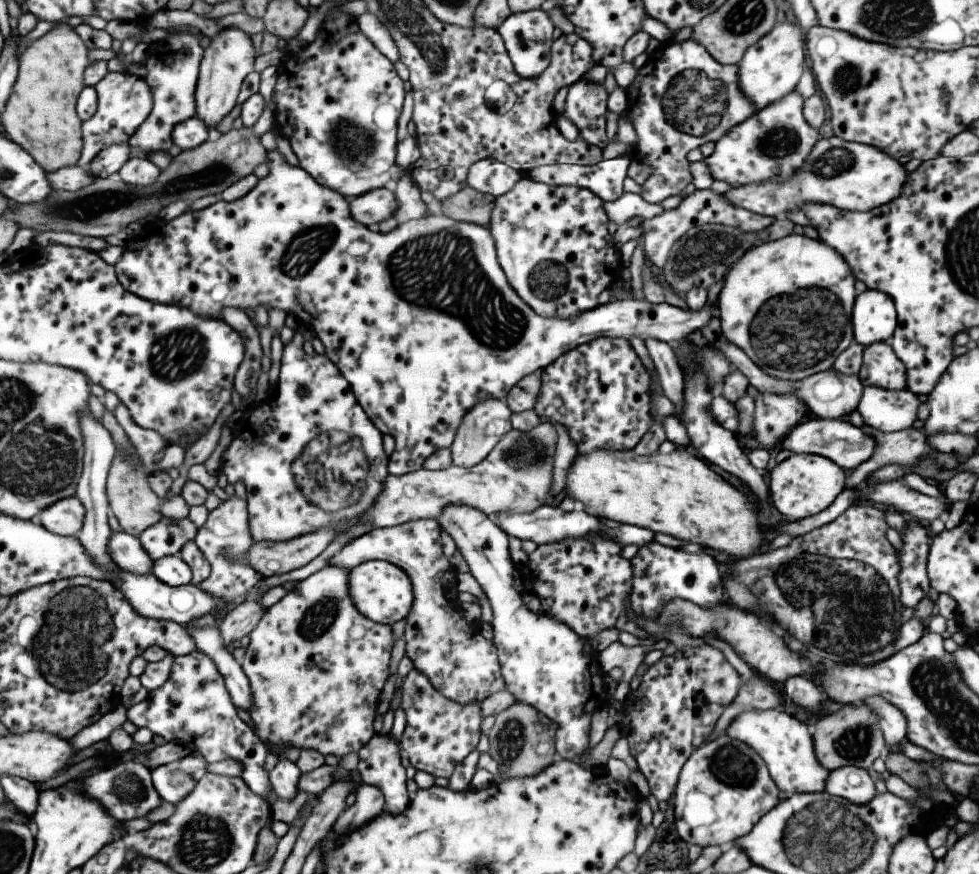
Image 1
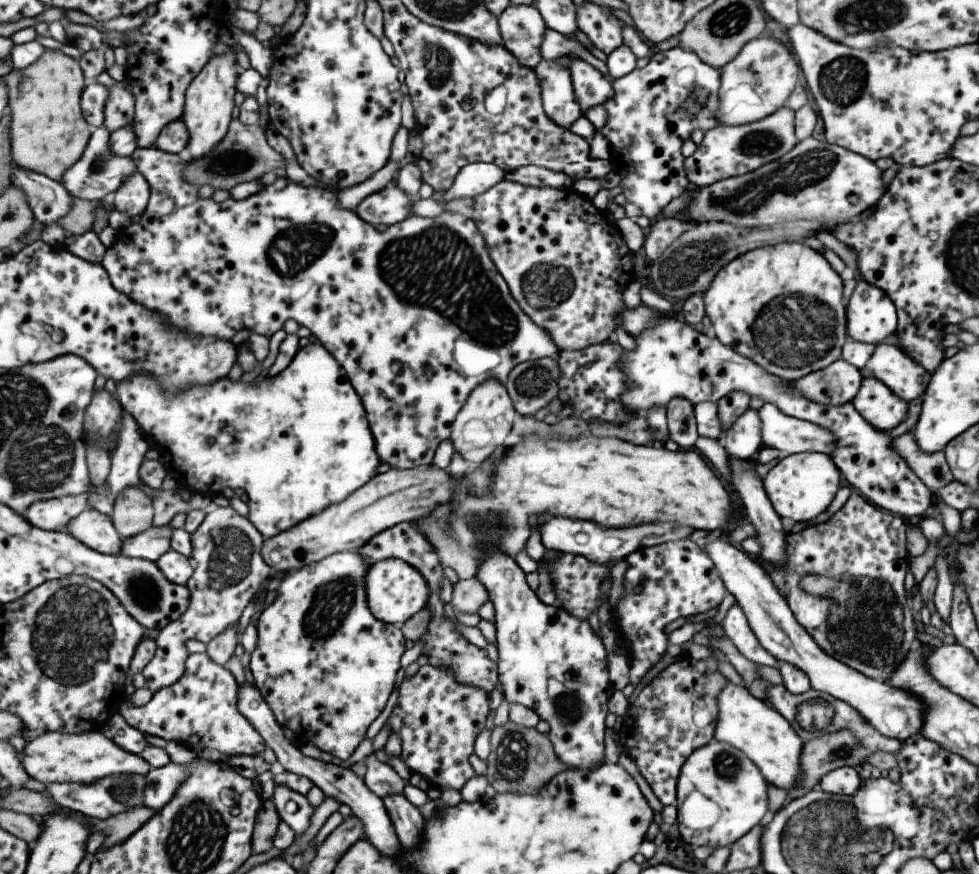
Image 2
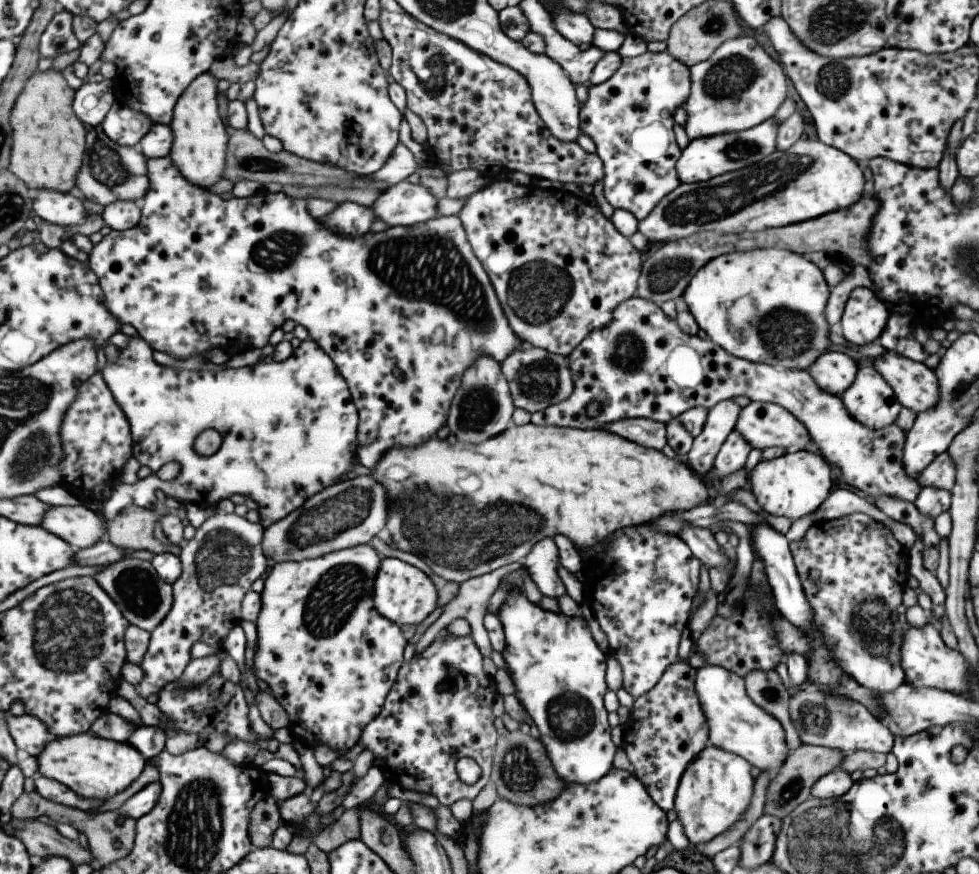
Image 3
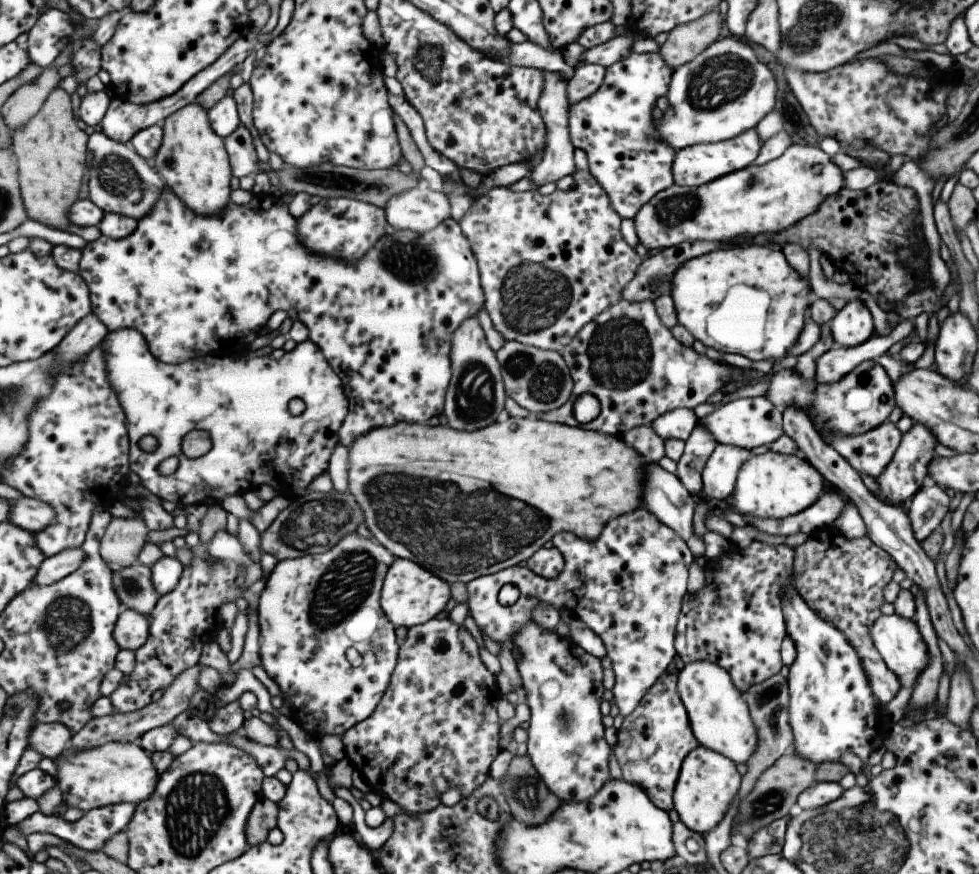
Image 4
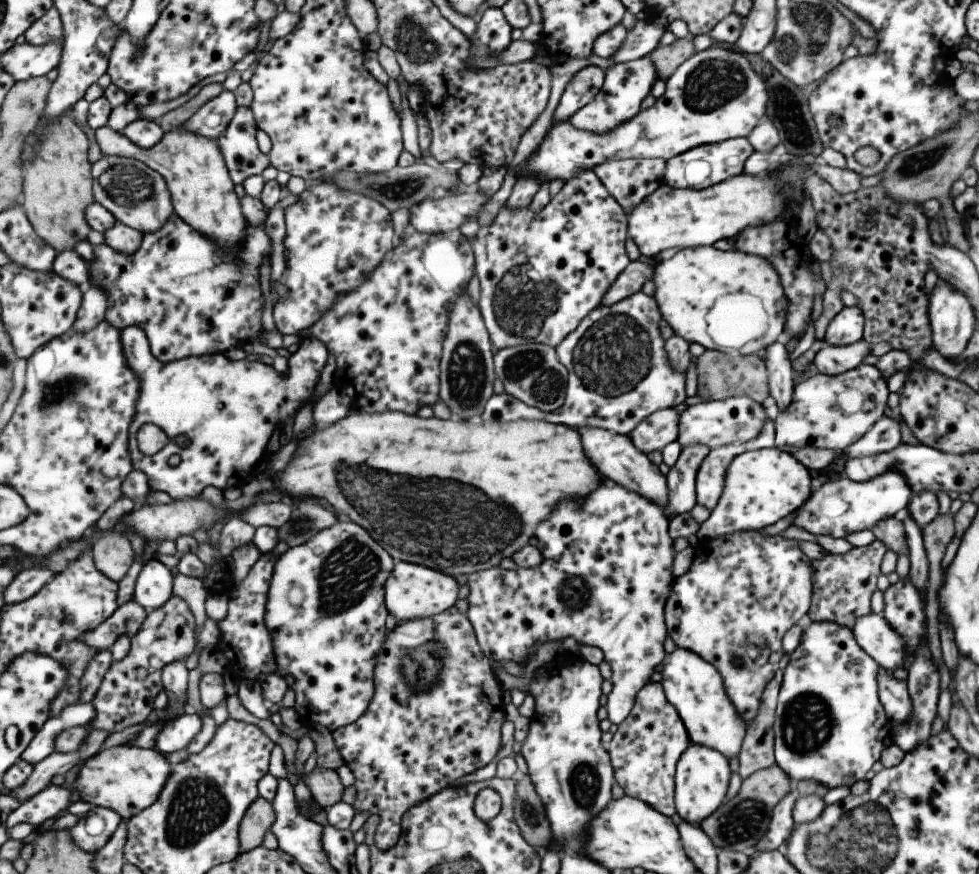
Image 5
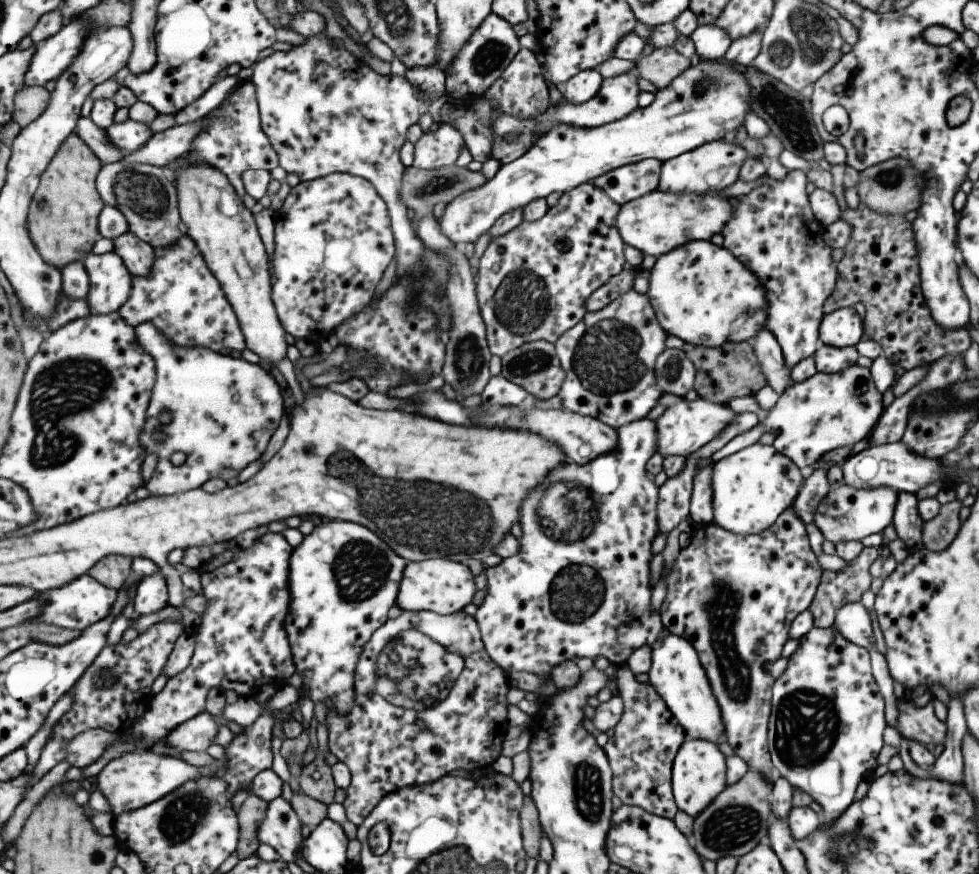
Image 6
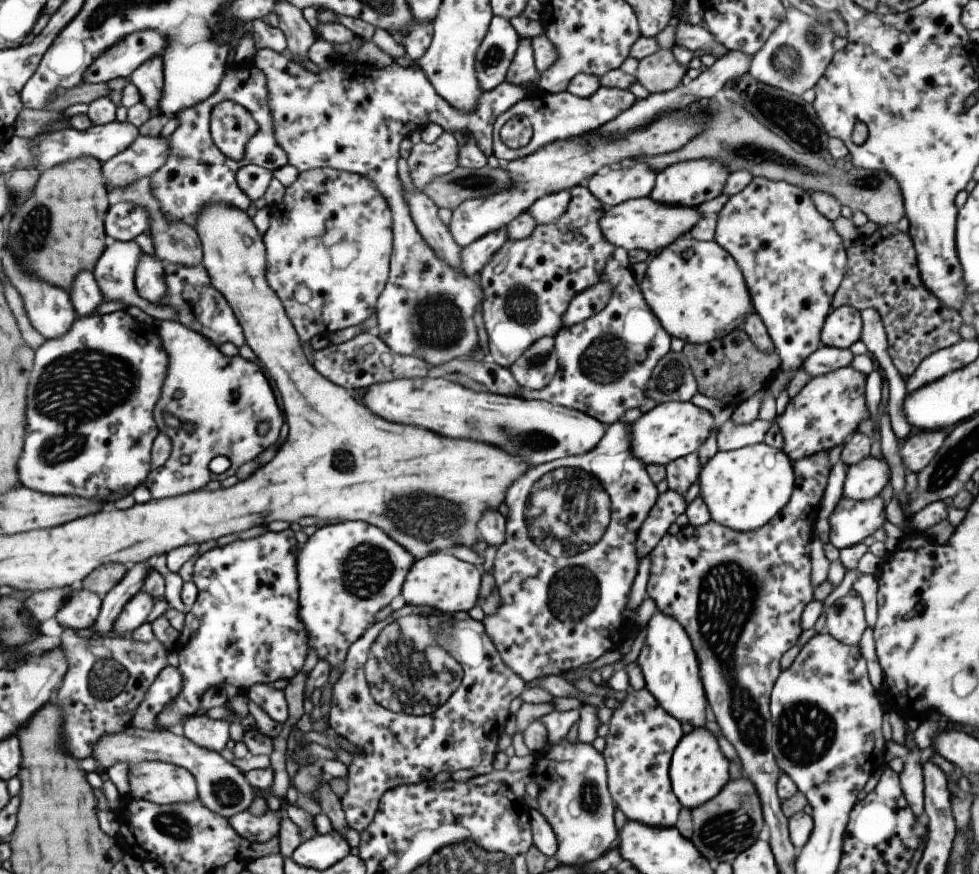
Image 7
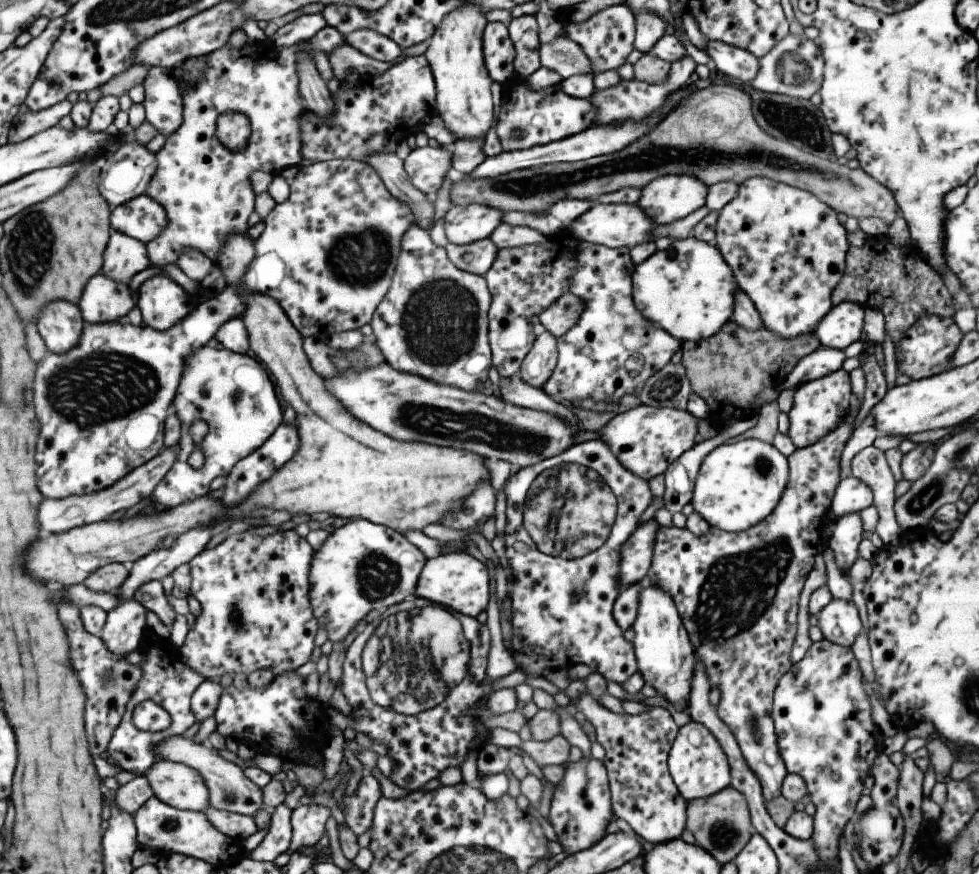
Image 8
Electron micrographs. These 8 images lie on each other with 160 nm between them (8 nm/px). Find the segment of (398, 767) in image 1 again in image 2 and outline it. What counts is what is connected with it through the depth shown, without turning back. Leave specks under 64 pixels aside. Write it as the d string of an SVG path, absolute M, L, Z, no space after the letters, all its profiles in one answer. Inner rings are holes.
M403 793L380 798L403 850L412 849L422 838L424 818L418 807L409 803Z

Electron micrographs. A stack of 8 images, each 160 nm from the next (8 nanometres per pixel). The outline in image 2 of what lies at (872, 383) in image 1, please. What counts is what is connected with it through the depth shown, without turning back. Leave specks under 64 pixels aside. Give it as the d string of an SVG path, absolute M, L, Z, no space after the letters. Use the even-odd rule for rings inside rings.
M876 344L869 360L860 370L863 379L873 378L880 380L893 395L901 397L906 403L924 393L928 385L930 374L921 368L914 360L911 360L899 347L889 344Z

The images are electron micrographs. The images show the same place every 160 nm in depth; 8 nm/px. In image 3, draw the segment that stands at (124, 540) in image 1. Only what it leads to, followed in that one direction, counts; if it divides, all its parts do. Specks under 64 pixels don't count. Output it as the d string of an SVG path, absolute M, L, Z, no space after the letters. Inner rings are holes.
M85 504L51 507L41 526L64 538L77 552L94 547L106 534L102 516Z

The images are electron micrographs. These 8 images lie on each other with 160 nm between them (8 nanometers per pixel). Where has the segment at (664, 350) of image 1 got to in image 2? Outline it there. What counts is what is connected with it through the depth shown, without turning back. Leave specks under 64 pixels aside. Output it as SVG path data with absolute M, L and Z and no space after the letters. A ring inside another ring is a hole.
M675 397L666 404L668 438L679 449L693 449L698 432L693 414L693 405L686 399Z

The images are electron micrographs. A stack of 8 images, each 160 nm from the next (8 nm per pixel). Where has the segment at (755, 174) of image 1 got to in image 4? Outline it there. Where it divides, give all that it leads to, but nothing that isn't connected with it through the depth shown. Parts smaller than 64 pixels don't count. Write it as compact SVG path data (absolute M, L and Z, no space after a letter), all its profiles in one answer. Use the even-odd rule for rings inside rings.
M749 129L733 138L714 143L697 143L676 151L671 172L675 185L684 187L696 187L730 172L748 167L757 158L762 140L756 130Z

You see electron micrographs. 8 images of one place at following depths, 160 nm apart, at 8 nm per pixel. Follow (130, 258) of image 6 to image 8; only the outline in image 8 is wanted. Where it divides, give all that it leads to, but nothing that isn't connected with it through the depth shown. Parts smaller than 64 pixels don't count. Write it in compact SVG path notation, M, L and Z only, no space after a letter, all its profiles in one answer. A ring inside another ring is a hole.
M157 274L144 280L136 292L136 307L142 316L142 324L158 331L167 330L191 311L189 295L166 274Z

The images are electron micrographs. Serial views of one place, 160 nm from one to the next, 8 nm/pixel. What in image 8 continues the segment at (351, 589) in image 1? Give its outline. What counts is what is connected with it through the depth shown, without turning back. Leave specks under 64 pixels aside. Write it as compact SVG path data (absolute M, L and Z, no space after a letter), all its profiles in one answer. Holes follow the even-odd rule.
M450 552L426 559L417 575L414 596L449 612L475 617L487 606L489 578L483 564L469 554Z

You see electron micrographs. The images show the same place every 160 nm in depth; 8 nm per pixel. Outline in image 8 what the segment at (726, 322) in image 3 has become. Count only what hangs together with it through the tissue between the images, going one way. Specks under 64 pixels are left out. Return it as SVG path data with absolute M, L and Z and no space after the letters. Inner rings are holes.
M693 236L672 240L667 249L634 265L630 277L635 308L680 342L707 339L732 318L738 284L714 243Z

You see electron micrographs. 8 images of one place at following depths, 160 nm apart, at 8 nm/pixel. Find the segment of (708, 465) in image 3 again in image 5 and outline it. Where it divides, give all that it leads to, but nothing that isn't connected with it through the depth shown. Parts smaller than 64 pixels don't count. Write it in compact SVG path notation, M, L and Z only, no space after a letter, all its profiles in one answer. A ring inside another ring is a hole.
M705 445L684 446L673 466L665 475L668 488L668 507L672 516L689 512L696 502L695 477L705 455L710 451Z

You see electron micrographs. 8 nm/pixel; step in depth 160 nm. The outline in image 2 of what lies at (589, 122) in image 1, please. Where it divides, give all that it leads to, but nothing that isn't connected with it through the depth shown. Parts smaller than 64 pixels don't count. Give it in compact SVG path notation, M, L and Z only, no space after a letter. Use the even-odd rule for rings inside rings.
M576 58L570 66L570 81L573 94L580 111L583 113L591 107L602 105L612 97L612 86L595 68Z

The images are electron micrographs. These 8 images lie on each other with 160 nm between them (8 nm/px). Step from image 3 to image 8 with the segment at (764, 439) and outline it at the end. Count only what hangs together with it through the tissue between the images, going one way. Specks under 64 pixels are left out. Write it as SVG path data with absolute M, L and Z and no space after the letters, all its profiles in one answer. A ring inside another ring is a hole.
M639 405L616 414L599 430L599 440L607 444L615 458L634 475L649 480L661 474L670 462L697 442L697 419L689 412L667 407Z

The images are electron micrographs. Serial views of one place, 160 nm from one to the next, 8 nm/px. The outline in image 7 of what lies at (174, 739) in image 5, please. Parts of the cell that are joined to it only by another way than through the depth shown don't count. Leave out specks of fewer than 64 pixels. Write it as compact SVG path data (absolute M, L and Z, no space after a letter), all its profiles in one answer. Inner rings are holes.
M193 714L186 718L177 731L199 748L219 753L229 740L228 725L227 721L210 719L205 714Z

